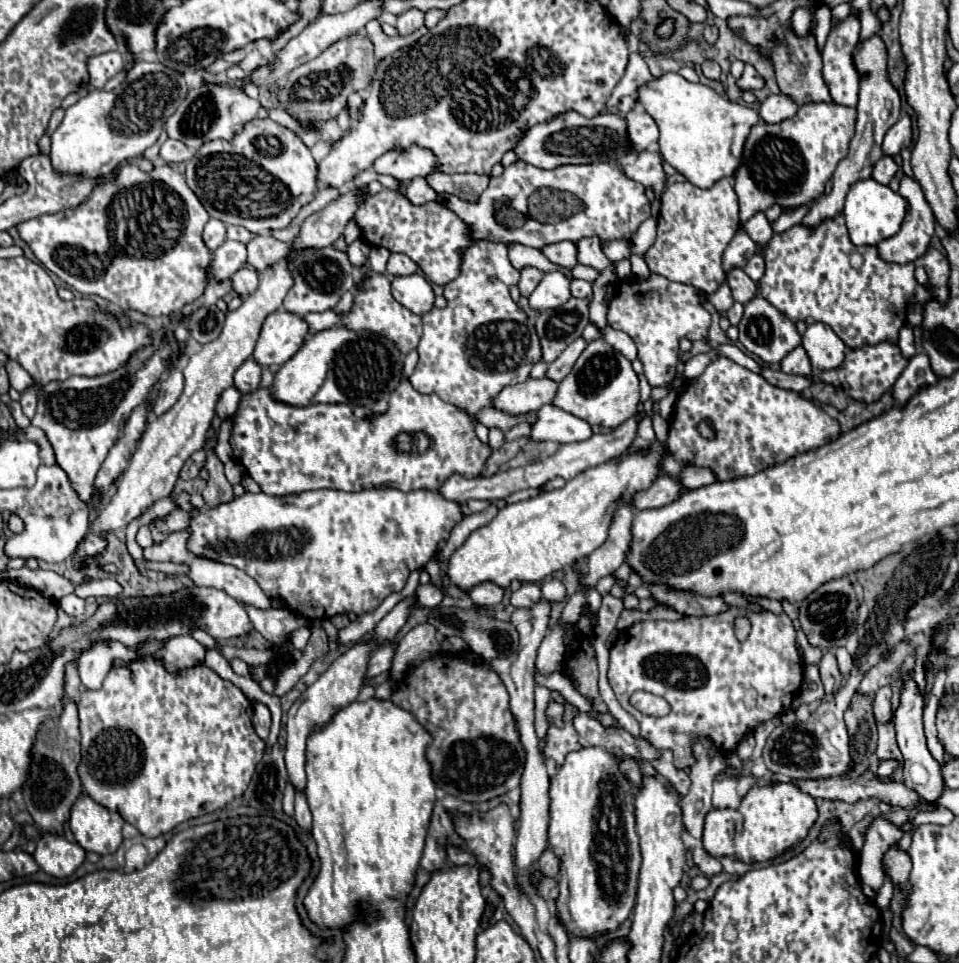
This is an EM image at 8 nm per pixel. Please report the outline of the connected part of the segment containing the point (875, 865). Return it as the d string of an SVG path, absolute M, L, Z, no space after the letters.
M875 819L871 823L871 827L867 829L867 835L865 835L865 845L863 849L859 851L859 877L865 885L873 887L875 891L879 891L879 887L883 885L883 879L885 879L885 873L883 873L883 865L881 865L881 859L883 859L883 853L895 843L899 841L903 835L901 827L897 825L891 825L889 821L885 819Z

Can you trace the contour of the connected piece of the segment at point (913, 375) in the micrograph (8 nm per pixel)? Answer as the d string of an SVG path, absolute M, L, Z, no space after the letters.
M917 353L915 357L909 359L907 367L891 387L891 395L903 407L917 391L921 391L923 387L935 385L937 381L939 377L933 373L929 365L929 357L925 353Z

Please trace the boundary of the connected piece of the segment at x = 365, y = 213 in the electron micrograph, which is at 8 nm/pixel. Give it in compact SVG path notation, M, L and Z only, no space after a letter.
M383 189L375 195L369 195L355 213L355 223L363 231L361 239L371 247L385 247L391 253L409 255L425 273L431 283L447 285L459 273L461 253L473 245L469 237L469 225L461 221L451 209L445 209L443 203L431 201L425 205L413 205L403 193Z

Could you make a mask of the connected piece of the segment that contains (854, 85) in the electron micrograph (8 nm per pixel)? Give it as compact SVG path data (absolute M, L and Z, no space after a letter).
M849 13L843 21L831 27L827 45L821 53L823 81L827 83L837 105L855 107L859 93L859 73L853 65L853 49L859 39L859 17Z

